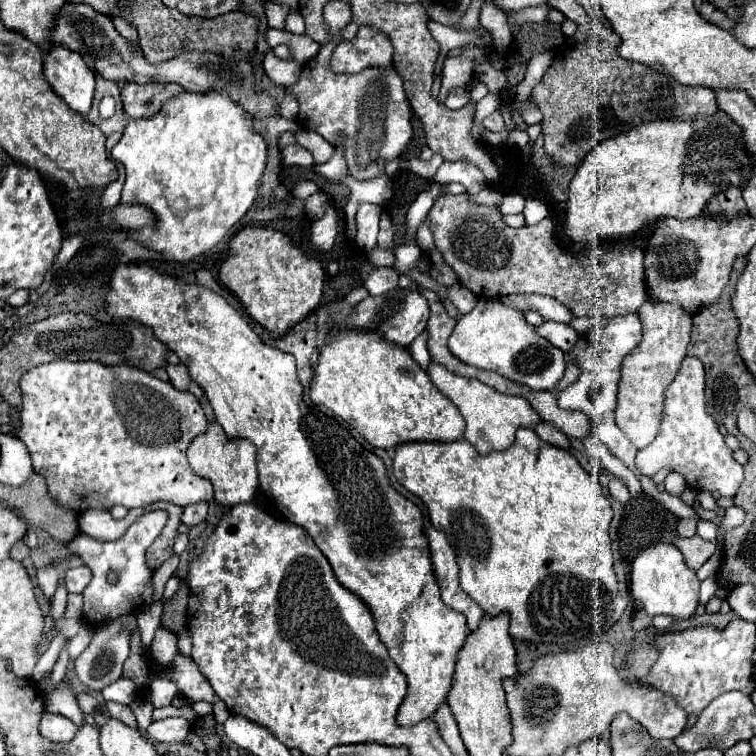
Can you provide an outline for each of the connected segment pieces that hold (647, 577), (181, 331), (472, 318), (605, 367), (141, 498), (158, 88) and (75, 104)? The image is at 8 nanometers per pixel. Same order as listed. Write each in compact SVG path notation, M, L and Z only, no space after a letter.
M655 543L643 549L631 563L631 595L643 605L649 617L669 615L675 619L689 619L697 609L699 581L695 571L685 565L685 559L675 545Z
M119 263L111 271L103 303L111 317L133 319L151 327L155 337L179 355L191 377L201 385L215 411L215 419L225 433L229 437L245 437L255 443L261 489L275 501L287 521L305 527L329 559L337 581L369 605L381 641L407 677L409 689L399 709L397 723L413 725L431 717L447 697L455 655L469 629L463 615L451 611L441 601L429 543L423 533L423 513L415 503L391 487L383 461L375 453L367 451L341 423L335 419L319 419L303 403L295 359L289 353L265 345L249 323L215 291L161 275L151 265Z
M479 299L471 313L461 315L449 337L449 349L467 365L497 371L535 391L555 391L567 367L563 351L551 347L551 343L537 333L535 325L529 325L519 311L499 305L497 299Z
M617 315L613 319L603 319L589 335L581 337L579 343L573 347L569 357L579 365L581 375L575 383L571 383L567 389L559 393L559 405L563 409L581 411L587 415L591 425L591 433L597 435L597 439L607 445L611 455L615 455L619 461L627 465L637 477L641 473L635 467L635 455L637 447L625 437L625 433L615 423L615 399L617 399L617 383L621 377L621 363L623 359L641 343L641 321L637 315Z
M53 361L53 363L45 363L45 365L29 369L21 377L19 385L21 385L21 393L23 393L19 439L29 449L31 461L33 461L33 469L35 469L35 473L39 473L45 479L49 497L57 505L61 505L61 507L81 515L83 511L89 511L89 509L105 509L107 511L107 509L111 509L115 505L123 505L123 507L131 509L131 507L147 507L147 505L151 505L155 501L171 501L175 505L185 507L185 505L191 505L191 503L197 503L197 501L211 501L213 499L213 485L211 485L211 481L199 477L189 467L189 461L185 457L189 441L195 435L199 435L199 433L203 433L207 429L207 419L205 419L203 407L191 393L177 391L169 381L161 381L161 379L153 377L151 373L147 373L143 369L129 367L129 365L103 365L103 363L95 363L95 361L79 361L79 363Z
M129 83L129 87L123 87L125 113L133 119L149 117L159 111L159 107L171 99L171 95L181 91L183 87L171 83Z
M53 45L45 51L45 79L65 103L81 115L87 115L95 89L95 73L83 57L63 45Z

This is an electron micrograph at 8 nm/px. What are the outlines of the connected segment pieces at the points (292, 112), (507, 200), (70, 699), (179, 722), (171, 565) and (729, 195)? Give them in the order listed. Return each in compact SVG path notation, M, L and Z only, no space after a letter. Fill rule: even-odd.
M285 95L283 102L279 106L279 114L285 119L295 119L297 117L297 101L293 95Z
M505 195L503 203L501 203L501 213L503 215L511 215L511 213L521 213L523 211L523 203L525 199L521 195Z
M55 689L55 691L47 693L45 695L45 711L61 713L67 719L71 719L77 727L81 727L85 723L83 713L79 711L79 705L75 703L75 697L69 689Z
M169 717L152 723L143 737L151 743L165 743L165 745L175 745L183 741L189 733L189 723L181 717Z
M174 554L167 561L165 561L153 574L153 603L162 598L166 582L172 577L180 561L180 556Z
M729 187L727 191L719 193L717 199L713 199L709 205L707 205L707 211L705 213L725 213L725 215L735 215L739 211L747 211L745 209L745 203L743 203L743 197L741 197L741 189L739 187Z

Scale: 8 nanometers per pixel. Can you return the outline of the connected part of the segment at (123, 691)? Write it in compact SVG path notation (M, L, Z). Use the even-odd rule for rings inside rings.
M120 678L102 691L105 701L131 703L135 699L135 685L131 679Z

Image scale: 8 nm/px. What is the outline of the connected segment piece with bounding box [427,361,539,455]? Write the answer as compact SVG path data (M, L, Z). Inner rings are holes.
M431 361L429 363L429 377L433 379L435 387L449 397L457 409L461 411L463 419L465 419L465 435L481 455L491 453L491 451L503 451L507 449L513 439L515 439L515 431L517 427L535 427L539 421L537 411L523 399L523 397L515 397L515 395L505 395L495 391L489 385L483 385L479 379L467 379L467 377L459 377L451 371L447 371L443 365Z

